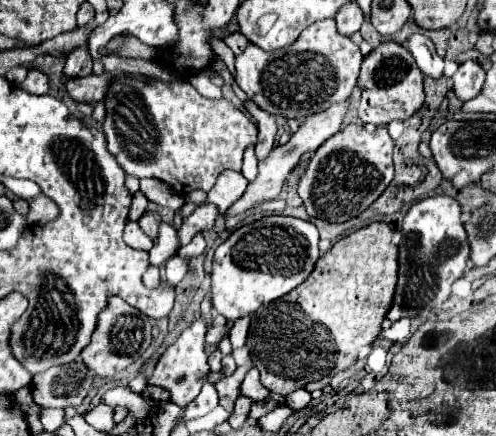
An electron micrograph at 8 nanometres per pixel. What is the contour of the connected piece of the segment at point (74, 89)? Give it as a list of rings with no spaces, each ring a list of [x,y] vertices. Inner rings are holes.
[[[104,72],[100,76],[92,74],[92,78],[66,78],[64,86],[70,94],[72,100],[76,102],[100,102],[104,100],[104,94],[108,90],[108,82],[112,80],[112,74],[110,72]]]

